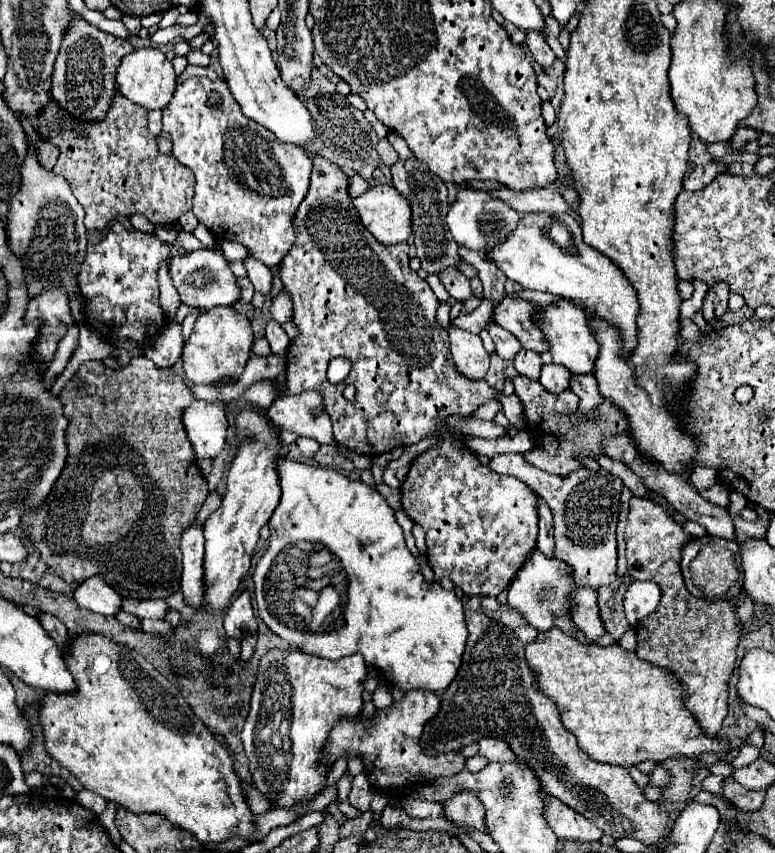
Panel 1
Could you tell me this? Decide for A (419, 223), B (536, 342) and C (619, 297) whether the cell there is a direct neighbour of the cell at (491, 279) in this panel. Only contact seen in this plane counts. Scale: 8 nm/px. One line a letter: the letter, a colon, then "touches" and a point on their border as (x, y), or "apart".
A: touches (460, 254)
B: touches (500, 302)
C: touches (496, 265)

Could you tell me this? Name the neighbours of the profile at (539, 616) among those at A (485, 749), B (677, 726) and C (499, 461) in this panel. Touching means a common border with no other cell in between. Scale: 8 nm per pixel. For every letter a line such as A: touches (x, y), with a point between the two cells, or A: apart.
A: apart
B: touches (547, 629)
C: touches (570, 567)

